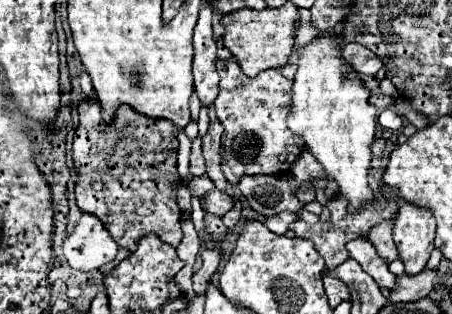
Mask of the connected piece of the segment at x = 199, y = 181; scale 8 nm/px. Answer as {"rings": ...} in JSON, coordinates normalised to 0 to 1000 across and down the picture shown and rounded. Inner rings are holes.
{"rings":[[[451,557],[451,564],[429,564],[429,576],[420,583],[420,596],[429,602],[429,615],[434,615],[438,627],[447,627],[456,608],[465,608],[465,602],[473,596],[473,576],[465,576],[456,557]]]}

